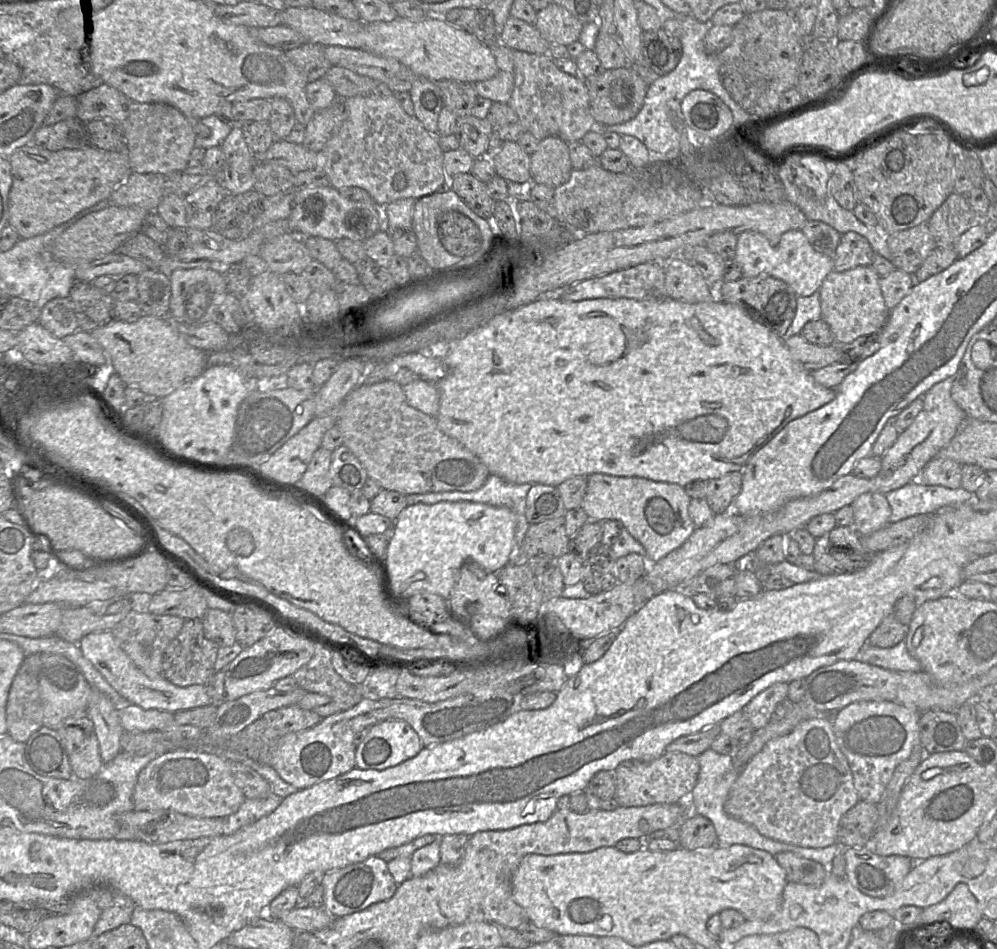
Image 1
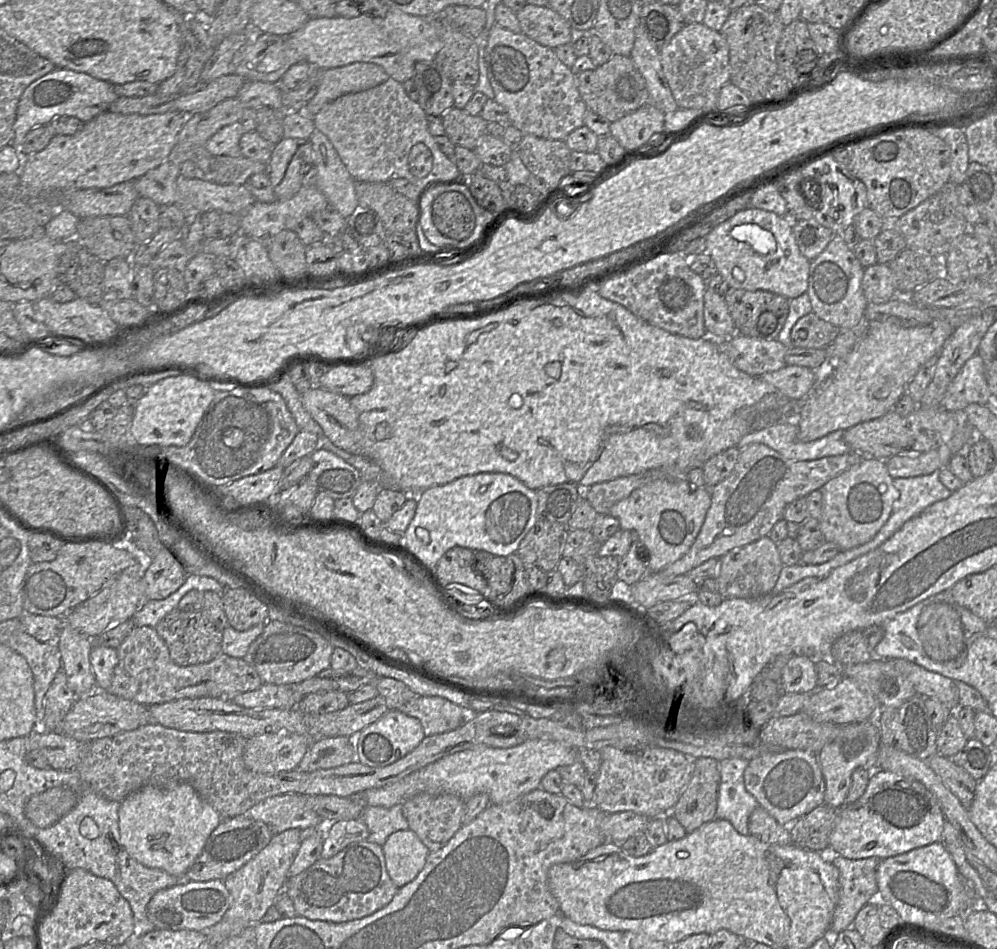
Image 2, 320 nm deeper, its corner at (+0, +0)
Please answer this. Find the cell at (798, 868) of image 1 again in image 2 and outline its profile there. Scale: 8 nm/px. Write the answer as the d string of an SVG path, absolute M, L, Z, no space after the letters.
M758 806L750 815L748 829L751 836L766 844L793 844L789 828L779 824L764 808Z

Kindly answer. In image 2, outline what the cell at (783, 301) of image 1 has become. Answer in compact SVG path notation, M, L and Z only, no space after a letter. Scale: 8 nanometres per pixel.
M729 288L723 297L733 319L735 333L743 336L765 340L776 339L789 313L790 300L769 291Z

